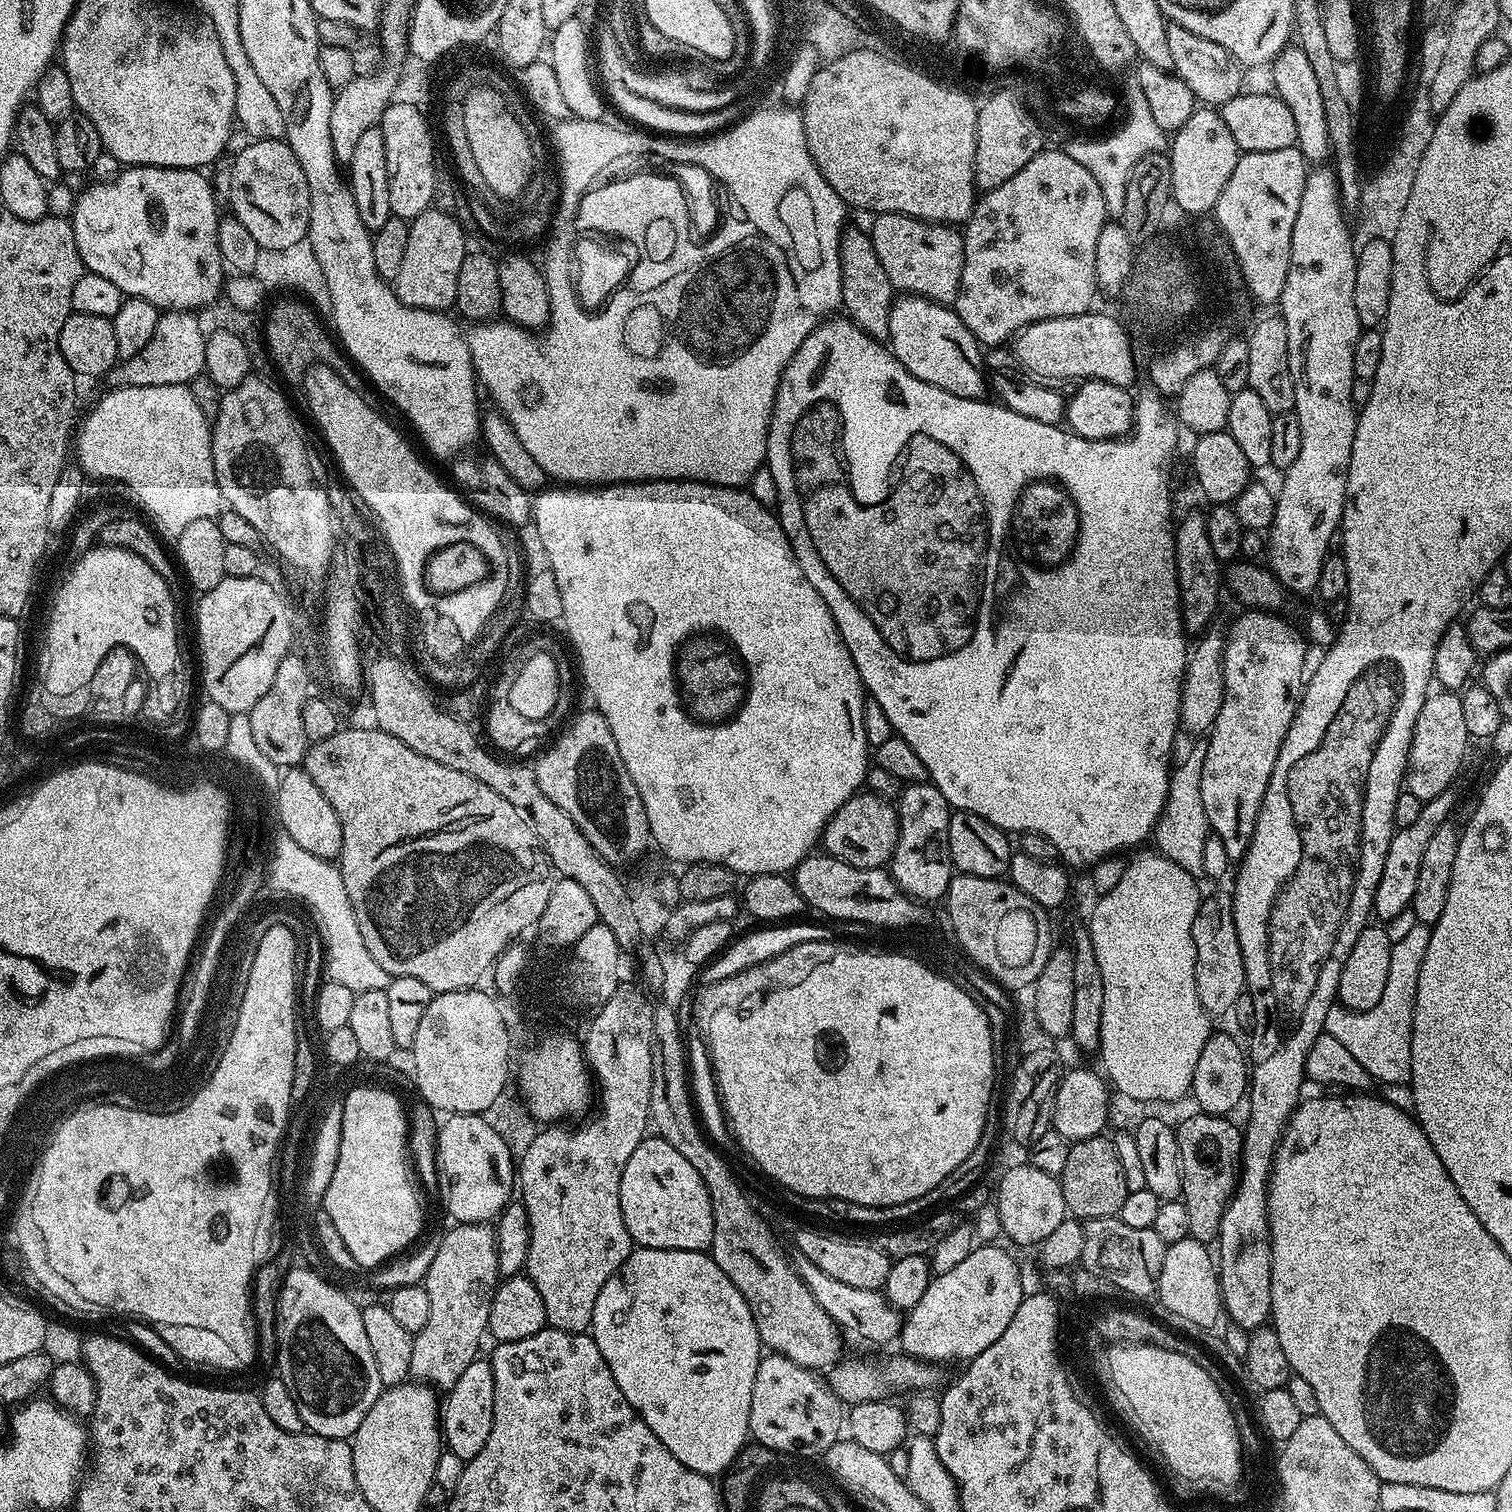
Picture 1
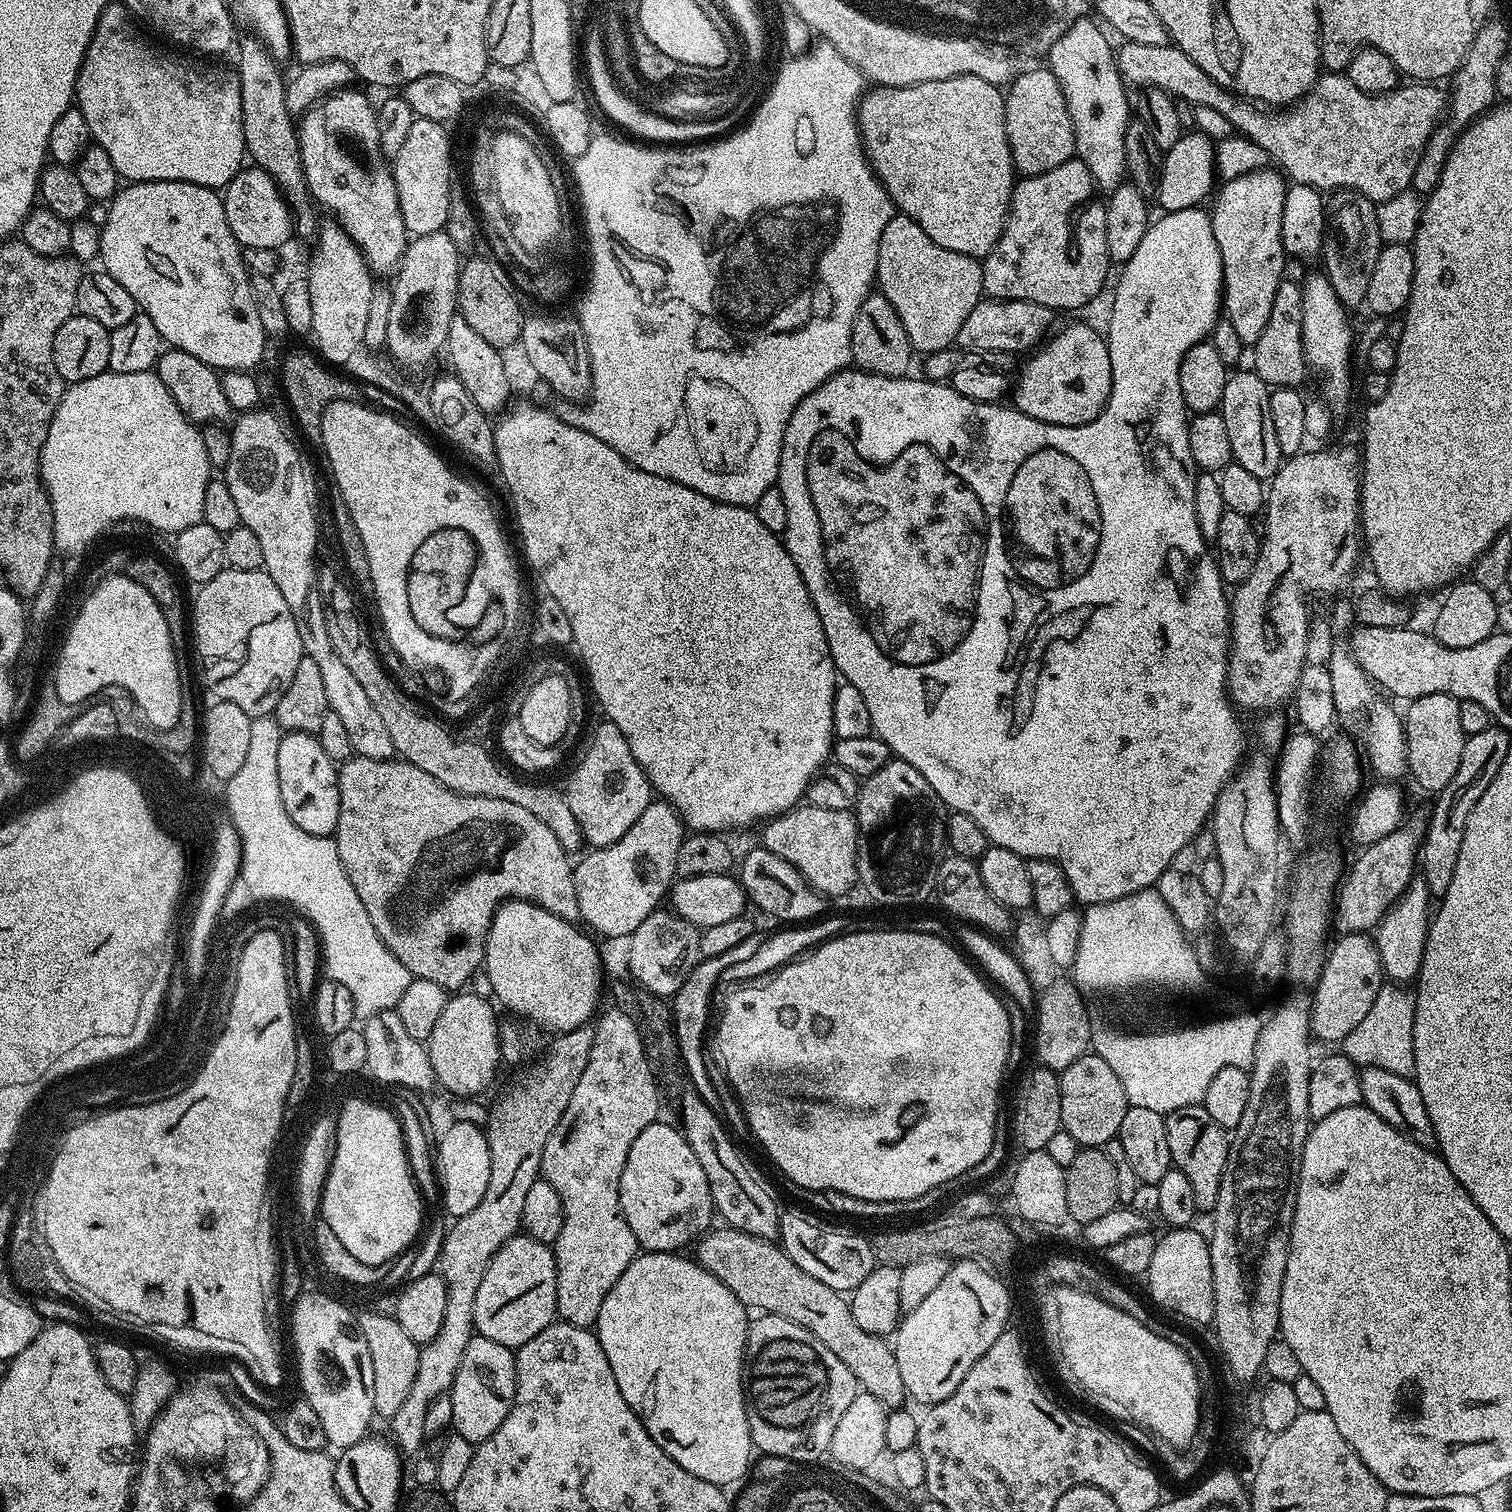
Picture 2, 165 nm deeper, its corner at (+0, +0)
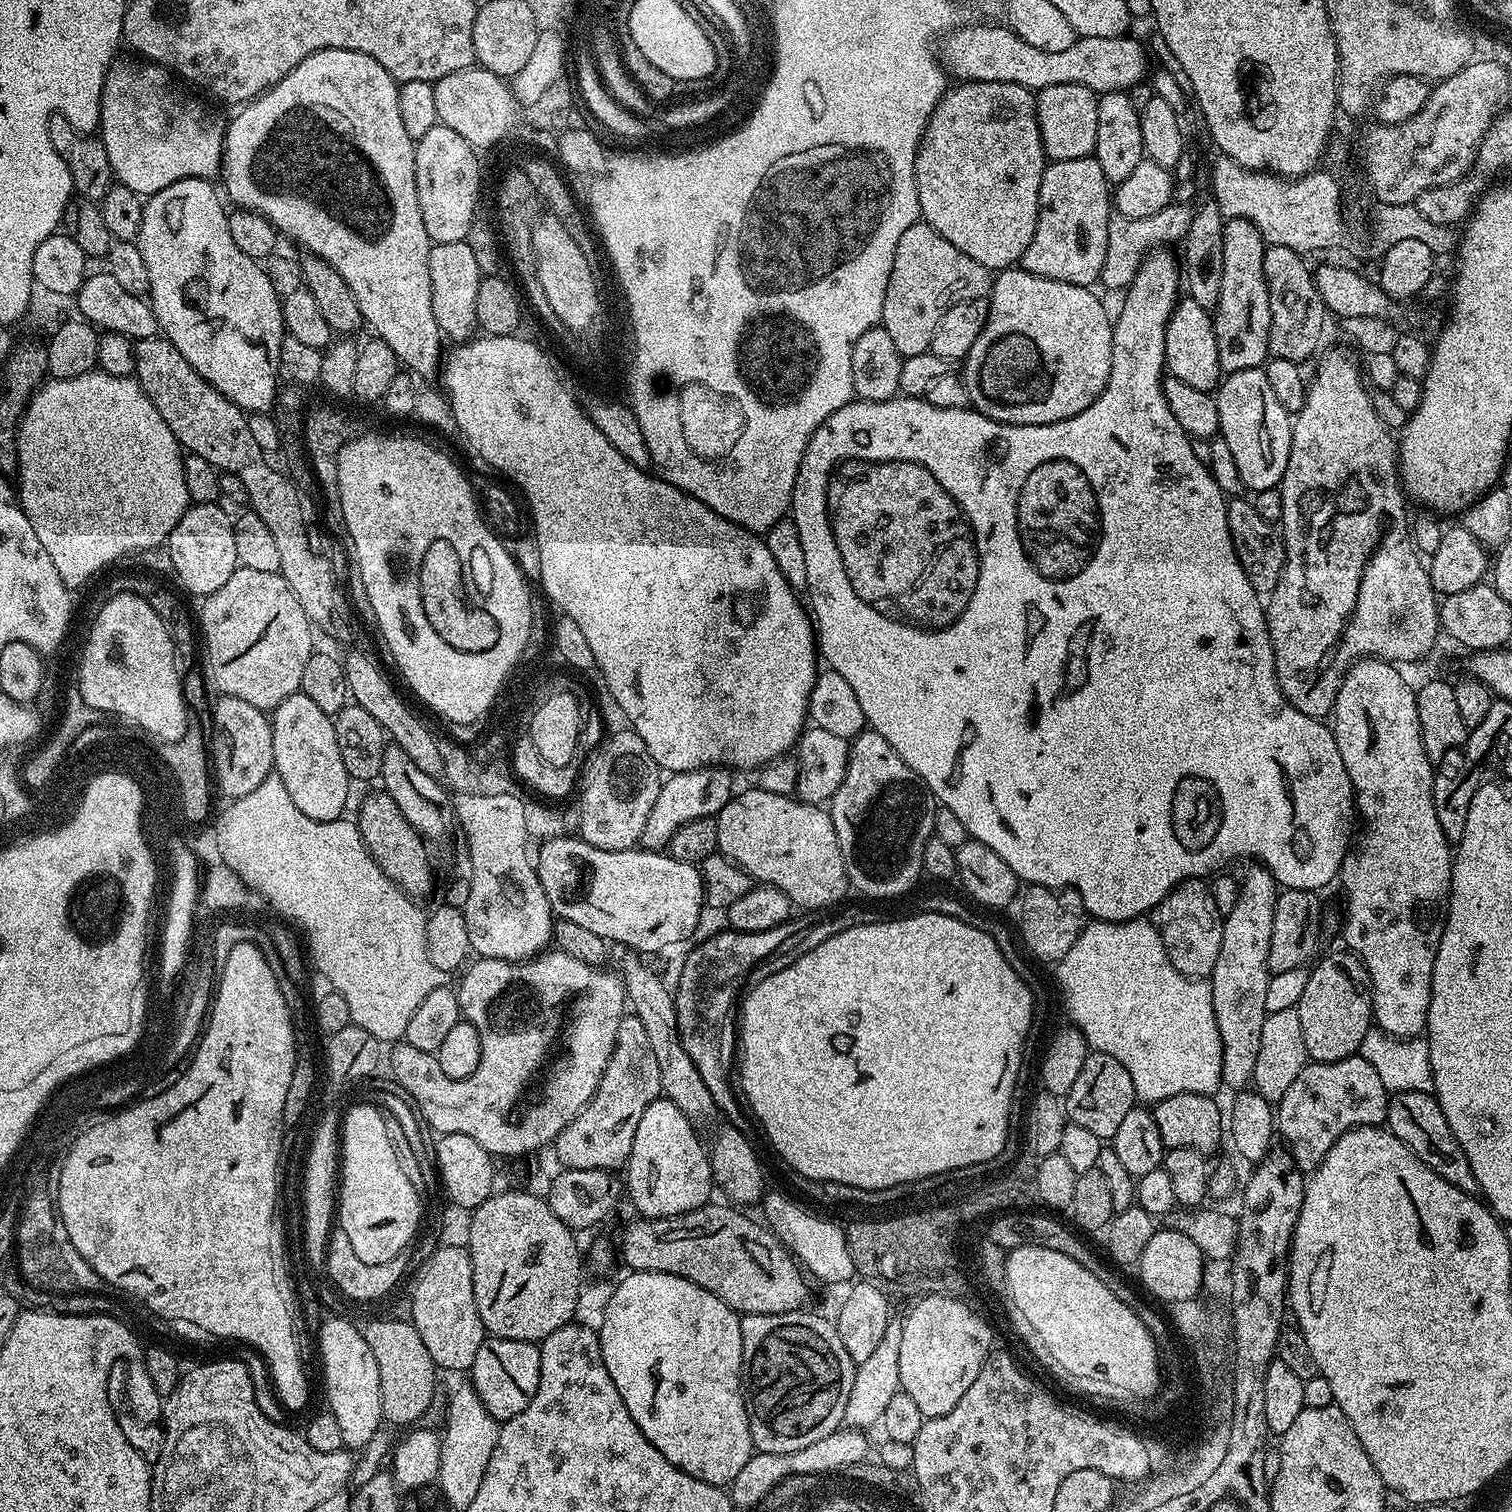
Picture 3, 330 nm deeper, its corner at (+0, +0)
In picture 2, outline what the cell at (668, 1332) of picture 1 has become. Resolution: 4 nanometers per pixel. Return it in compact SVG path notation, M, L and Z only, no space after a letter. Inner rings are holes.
M644 1252L637 1254L630 1262L630 1266L626 1266L626 1270L622 1270L622 1278L618 1278L618 1282L614 1282L610 1294L606 1294L606 1302L602 1302L602 1310L594 1325L594 1331L600 1340L602 1350L606 1350L606 1362L610 1362L610 1370L614 1370L614 1379L618 1382L618 1390L622 1394L622 1398L626 1398L626 1402L630 1402L634 1414L638 1414L638 1418L646 1426L650 1438L654 1438L654 1442L658 1442L658 1446L662 1446L662 1450L666 1450L666 1454L670 1454L670 1458L674 1458L674 1462L678 1462L678 1466L682 1466L682 1470L694 1474L694 1478L702 1478L702 1482L721 1486L736 1483L739 1485L749 1475L750 1465L754 1460L754 1455L752 1456L754 1445L748 1425L746 1381L744 1379L744 1347L748 1345L749 1323L749 1309L745 1308L742 1302L738 1302L738 1298L734 1298L734 1294L730 1294L730 1289L722 1286L722 1282L718 1282L718 1278L714 1278L714 1274L710 1274L710 1270L706 1270L702 1265L696 1263L695 1259L688 1257L687 1260L684 1254L674 1252Z

